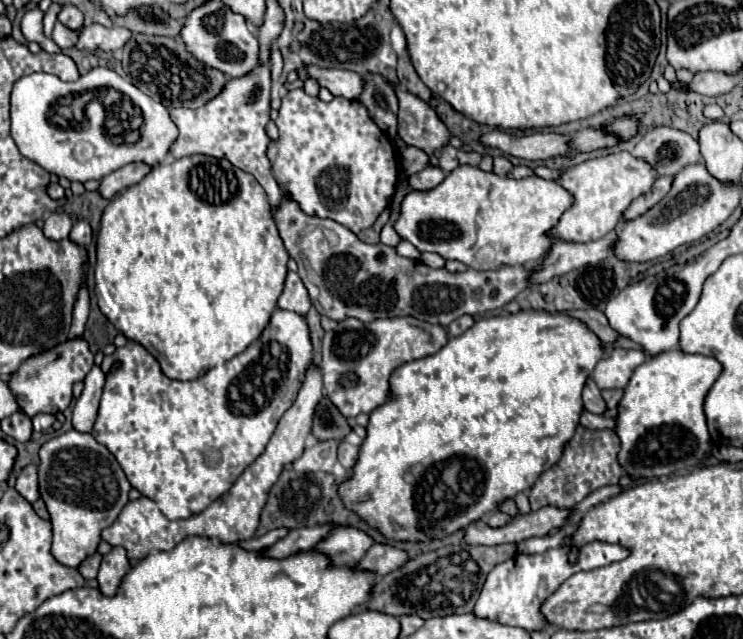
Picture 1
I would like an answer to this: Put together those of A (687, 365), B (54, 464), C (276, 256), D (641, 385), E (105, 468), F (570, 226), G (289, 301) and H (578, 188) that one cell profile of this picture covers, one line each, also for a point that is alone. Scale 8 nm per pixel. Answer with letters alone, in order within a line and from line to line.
A D
B E
C
F H
G

